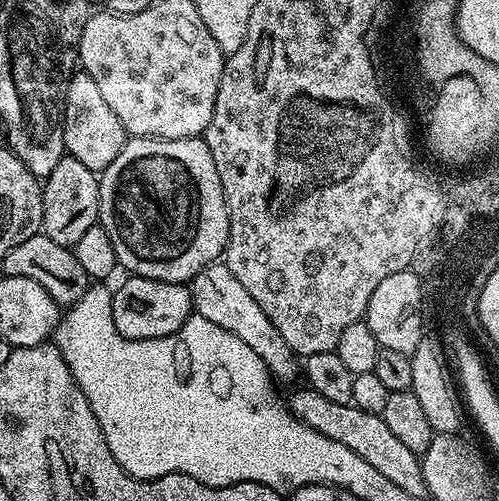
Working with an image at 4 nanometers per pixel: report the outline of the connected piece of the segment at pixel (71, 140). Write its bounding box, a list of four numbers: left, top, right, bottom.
[63,71,128,174]

